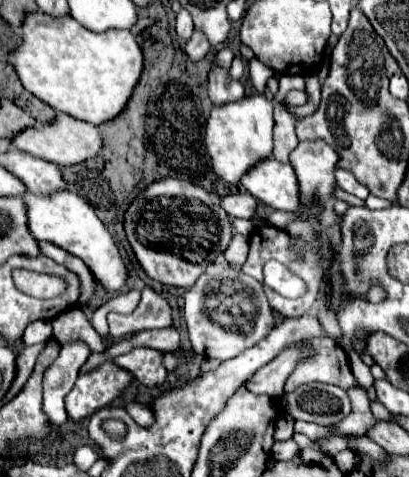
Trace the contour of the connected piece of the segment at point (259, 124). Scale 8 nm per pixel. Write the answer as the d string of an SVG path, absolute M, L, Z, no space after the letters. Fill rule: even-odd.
M282 75L279 79L279 90L273 101L267 101L265 95L245 97L233 105L213 107L211 117L205 127L205 149L211 159L211 171L225 183L237 187L241 177L257 165L257 161L265 161L273 153L273 109L277 102L293 89L305 89L305 77L302 75Z

